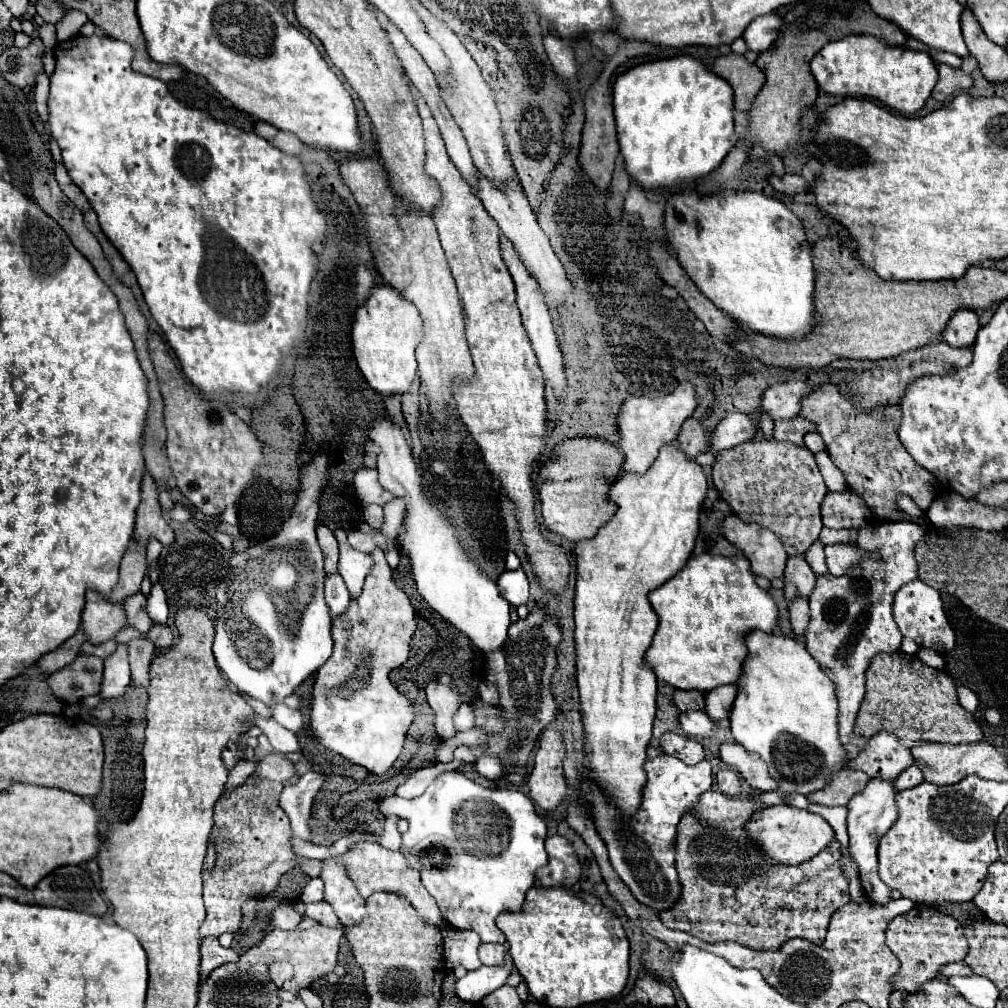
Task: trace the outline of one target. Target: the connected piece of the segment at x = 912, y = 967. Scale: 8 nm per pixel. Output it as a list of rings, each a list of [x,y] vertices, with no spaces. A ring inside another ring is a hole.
[[[918,904],[910,912],[896,916],[888,930],[886,930],[886,944],[894,950],[894,954],[900,960],[900,970],[894,974],[892,992],[902,990],[912,994],[918,990],[918,986],[926,980],[936,978],[938,970],[948,964],[948,962],[958,962],[964,960],[968,954],[968,940],[964,936],[962,926],[948,914],[938,912],[932,906]]]

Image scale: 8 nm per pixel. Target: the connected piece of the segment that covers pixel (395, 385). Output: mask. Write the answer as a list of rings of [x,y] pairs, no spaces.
[[[374,286],[366,302],[356,310],[352,324],[352,348],[358,368],[362,370],[368,384],[380,394],[404,394],[408,392],[416,376],[414,350],[418,344],[418,310],[410,302],[402,302],[390,286]]]

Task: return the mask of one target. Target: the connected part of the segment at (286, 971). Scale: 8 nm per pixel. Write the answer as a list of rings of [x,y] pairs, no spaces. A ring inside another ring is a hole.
[[[282,961],[274,962],[274,964],[270,966],[270,976],[272,976],[272,980],[278,984],[278,988],[282,988],[284,982],[286,982],[288,978],[292,978],[292,966]]]

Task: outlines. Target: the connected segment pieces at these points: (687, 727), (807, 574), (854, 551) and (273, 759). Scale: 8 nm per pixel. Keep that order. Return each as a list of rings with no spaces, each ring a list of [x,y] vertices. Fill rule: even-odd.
[[[690,710],[680,714],[680,726],[690,736],[710,736],[714,730],[714,722],[708,718],[706,712]]]
[[[804,556],[788,558],[784,570],[784,598],[790,604],[794,598],[808,598],[816,584],[816,576],[806,564]]]
[[[830,544],[830,546],[824,546],[824,550],[826,550],[828,570],[834,576],[844,576],[854,564],[862,560],[862,556],[874,558],[872,552],[862,554],[862,550],[856,544]]]
[[[274,752],[274,754],[270,754],[270,756],[266,756],[264,760],[258,762],[256,774],[260,778],[266,778],[266,780],[286,782],[288,778],[292,778],[296,774],[296,770],[294,770],[294,764],[292,762],[288,762],[282,754]]]

